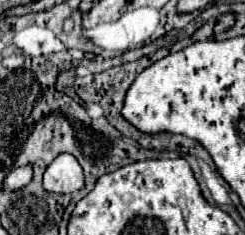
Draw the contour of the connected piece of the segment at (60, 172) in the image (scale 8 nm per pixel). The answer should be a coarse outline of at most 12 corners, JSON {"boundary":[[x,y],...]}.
{"boundary":[[61,153],[43,175],[51,193],[83,189],[83,169]]}

